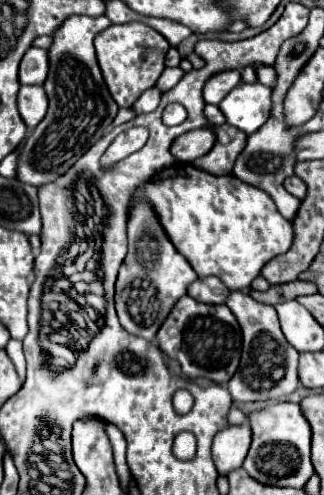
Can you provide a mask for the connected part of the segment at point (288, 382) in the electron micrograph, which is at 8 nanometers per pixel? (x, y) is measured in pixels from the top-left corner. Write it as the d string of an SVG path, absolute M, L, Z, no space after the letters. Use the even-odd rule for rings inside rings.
M232 291L226 305L230 311L236 315L242 337L244 337L244 347L242 347L242 359L240 367L234 373L234 377L228 381L228 391L234 401L238 403L250 403L250 401L266 401L274 399L280 401L294 393L300 385L298 381L298 351L286 343L286 337L280 331L278 315L272 305L264 305L250 295L242 291Z

